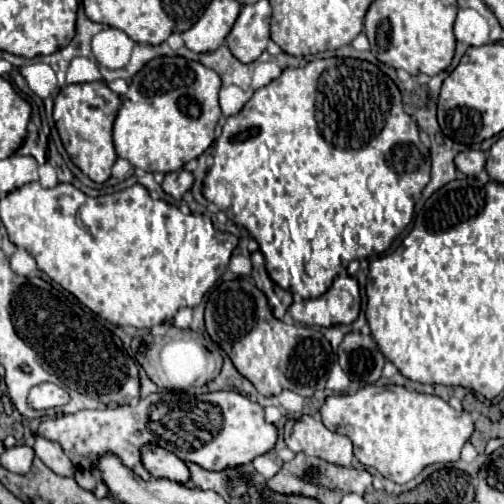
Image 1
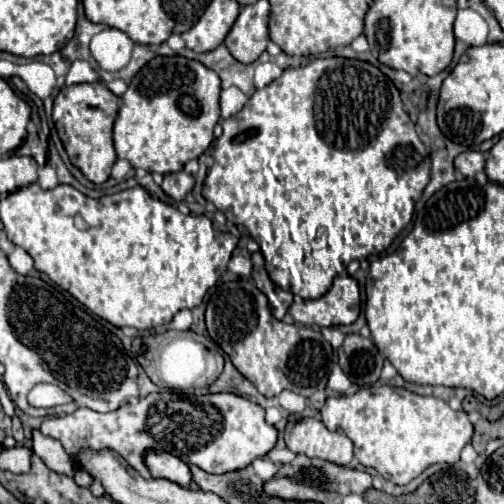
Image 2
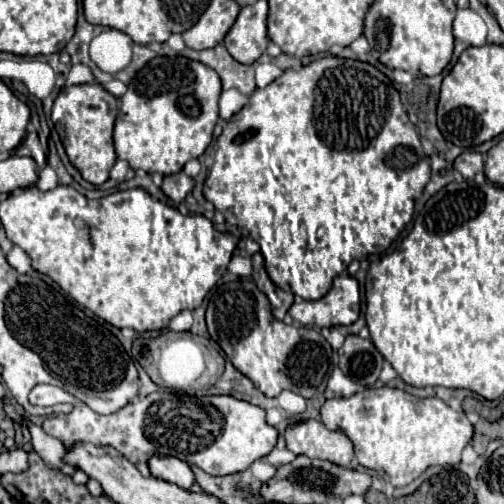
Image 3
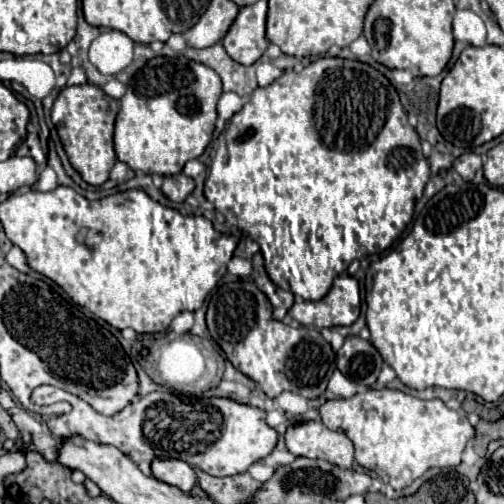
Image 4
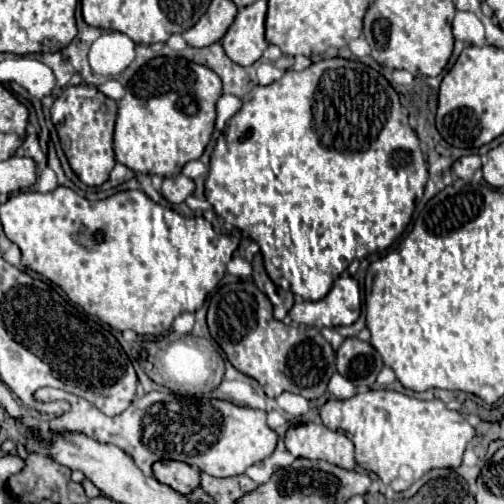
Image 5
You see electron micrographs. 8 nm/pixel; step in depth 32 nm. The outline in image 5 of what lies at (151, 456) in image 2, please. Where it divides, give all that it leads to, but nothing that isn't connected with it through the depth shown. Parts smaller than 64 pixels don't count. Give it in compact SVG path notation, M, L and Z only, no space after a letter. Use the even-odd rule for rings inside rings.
M156 462L154 478L184 496L200 486L200 472L184 462Z

